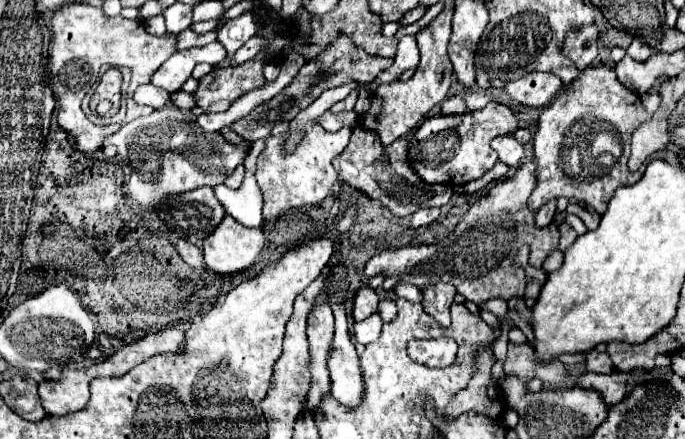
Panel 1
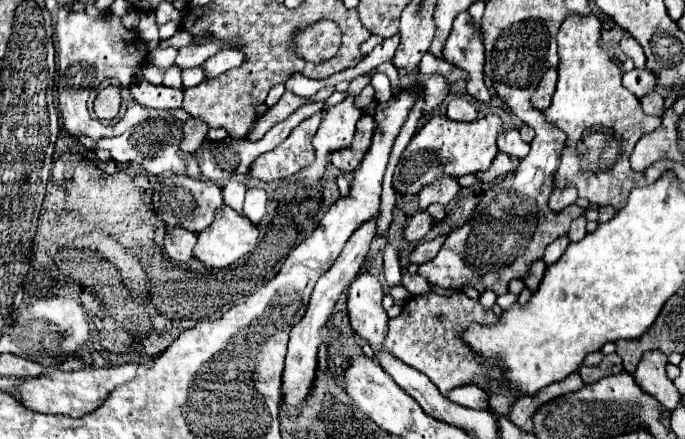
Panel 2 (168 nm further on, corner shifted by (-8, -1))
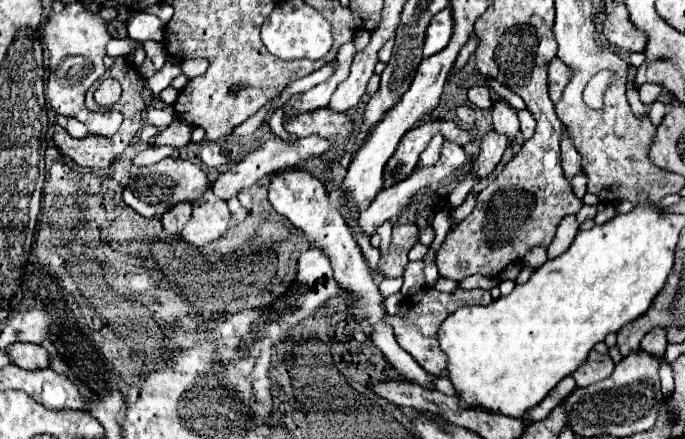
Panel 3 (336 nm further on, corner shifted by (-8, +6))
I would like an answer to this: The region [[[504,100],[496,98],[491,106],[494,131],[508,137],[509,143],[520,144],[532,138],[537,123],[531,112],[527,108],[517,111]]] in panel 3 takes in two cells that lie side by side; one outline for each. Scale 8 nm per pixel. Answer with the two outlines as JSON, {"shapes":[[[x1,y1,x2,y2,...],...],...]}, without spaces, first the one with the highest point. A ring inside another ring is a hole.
{"shapes":[[[496,98,491,106,493,129,497,134,508,137,509,143,523,142,517,110,504,101]],[[527,108,517,111,520,130,522,132,523,141,527,141,532,138,534,131,537,128,537,123,535,118,532,117,531,112]]]}

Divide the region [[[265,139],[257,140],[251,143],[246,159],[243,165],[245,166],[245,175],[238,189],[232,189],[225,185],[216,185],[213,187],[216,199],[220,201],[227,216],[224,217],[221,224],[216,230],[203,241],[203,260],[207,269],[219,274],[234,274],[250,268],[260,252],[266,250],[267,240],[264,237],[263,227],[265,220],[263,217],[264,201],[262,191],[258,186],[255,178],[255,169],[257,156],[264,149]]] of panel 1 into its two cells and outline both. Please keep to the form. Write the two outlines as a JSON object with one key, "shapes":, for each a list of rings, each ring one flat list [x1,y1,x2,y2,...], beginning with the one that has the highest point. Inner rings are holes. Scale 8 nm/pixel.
{"shapes":[[[265,139,251,143,251,149,243,162,245,175,238,189,225,185,213,187,216,199,224,206,227,215,249,229,263,229,265,226,262,191,255,178,257,156,264,149,264,145]],[[227,215,203,241,203,260,207,269,229,276,250,268,266,248,263,229,246,228]]]}

